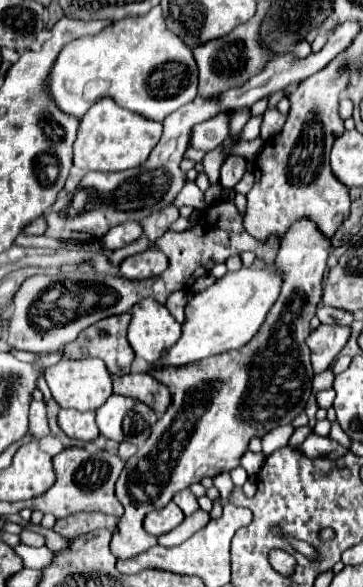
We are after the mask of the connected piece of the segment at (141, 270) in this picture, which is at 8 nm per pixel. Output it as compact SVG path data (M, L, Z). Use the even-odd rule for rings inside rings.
M148 249L144 253L136 253L126 257L120 263L120 275L126 279L150 279L166 271L168 259L162 251Z

